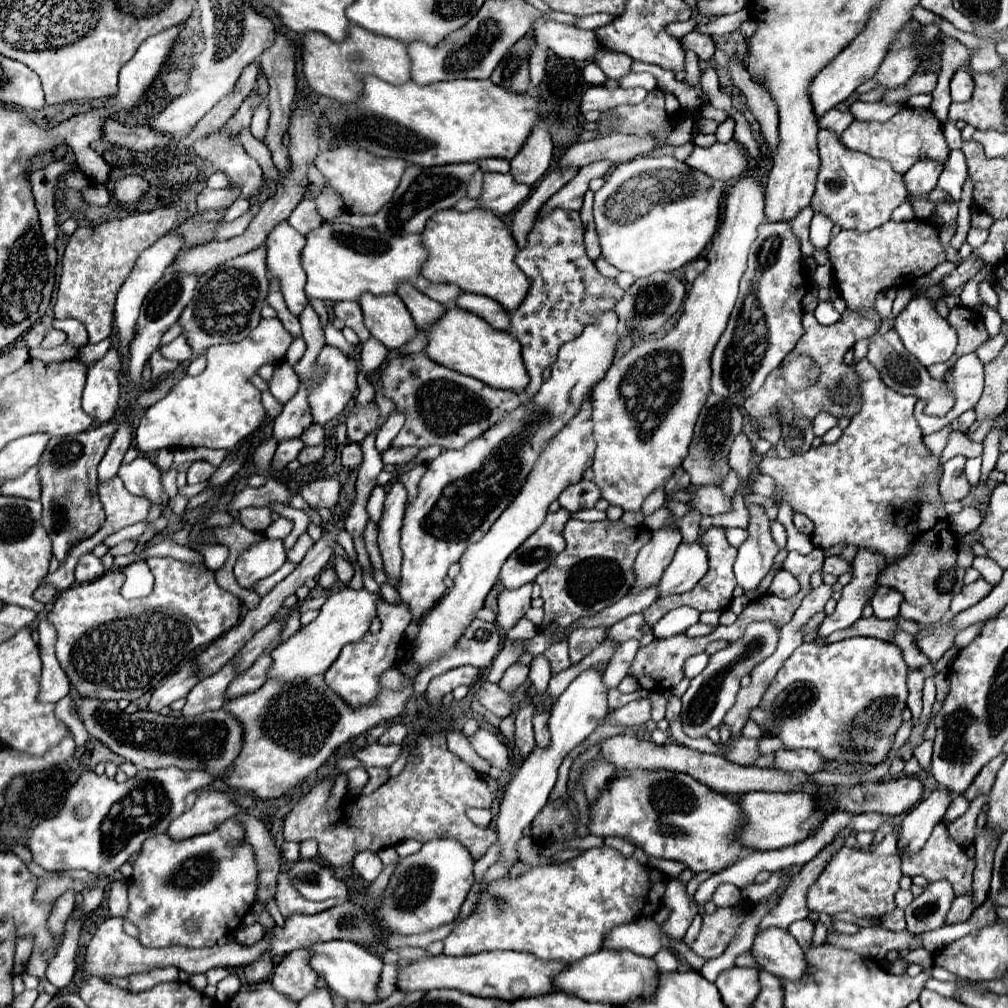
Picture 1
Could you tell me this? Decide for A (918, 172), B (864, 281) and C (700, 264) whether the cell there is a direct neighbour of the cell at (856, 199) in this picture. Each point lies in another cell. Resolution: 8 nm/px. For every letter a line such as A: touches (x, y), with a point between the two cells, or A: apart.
A: touches (905, 187)
B: touches (867, 230)
C: apart

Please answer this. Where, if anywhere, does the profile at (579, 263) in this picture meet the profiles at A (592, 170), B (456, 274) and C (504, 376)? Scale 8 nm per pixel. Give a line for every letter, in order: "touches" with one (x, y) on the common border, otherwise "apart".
A: touches (562, 208)
B: touches (526, 276)
C: touches (522, 361)

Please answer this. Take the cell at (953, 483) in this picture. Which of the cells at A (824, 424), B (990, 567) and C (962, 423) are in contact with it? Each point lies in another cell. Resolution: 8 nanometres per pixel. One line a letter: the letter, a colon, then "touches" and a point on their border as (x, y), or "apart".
A: apart
B: apart
C: apart

